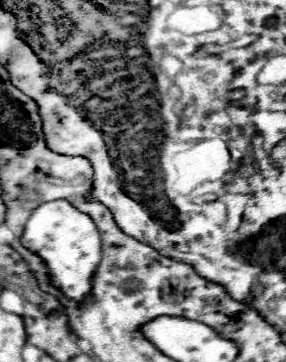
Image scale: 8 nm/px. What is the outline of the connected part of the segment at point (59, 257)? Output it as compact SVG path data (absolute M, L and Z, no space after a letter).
M64 199L42 203L28 219L22 235L22 245L38 255L48 267L50 283L74 303L84 303L92 293L92 275L102 259L100 233L94 221L74 209Z

